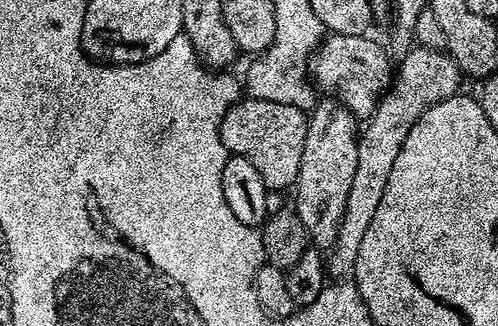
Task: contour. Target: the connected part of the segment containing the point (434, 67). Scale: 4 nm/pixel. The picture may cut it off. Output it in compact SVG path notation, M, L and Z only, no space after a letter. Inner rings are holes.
M413 45L401 58L404 59L398 62L390 89L380 99L376 111L363 123L358 134L358 168L354 172L354 181L350 183L350 200L346 200L346 212L342 228L338 228L338 240L326 254L327 273L336 280L347 279L355 271L366 228L370 228L370 220L374 220L374 212L378 212L382 192L386 192L386 180L390 180L390 168L394 168L394 160L398 160L398 152L410 128L424 115L427 107L462 90L460 65L451 54Z

